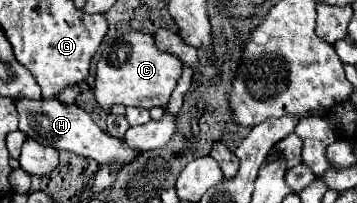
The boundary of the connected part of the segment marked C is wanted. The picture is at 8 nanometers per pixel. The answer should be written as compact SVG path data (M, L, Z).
M131 31L117 37L109 47L103 49L95 69L95 101L109 111L111 105L137 105L137 107L165 107L171 91L181 77L183 63L177 55L159 51L155 35L143 31Z

